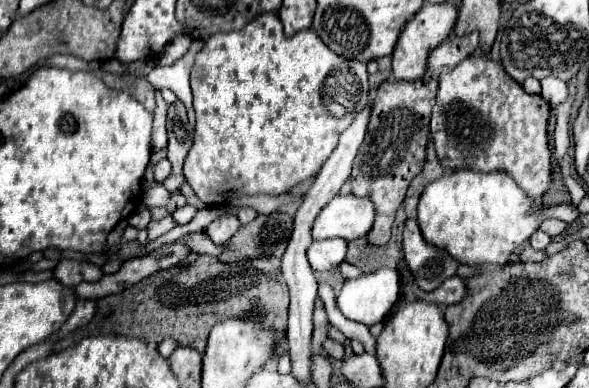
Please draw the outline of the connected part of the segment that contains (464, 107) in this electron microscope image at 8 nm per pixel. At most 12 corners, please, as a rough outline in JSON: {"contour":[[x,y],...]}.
{"contour":[[482,55],[438,73],[446,169],[504,169],[540,203],[550,105]]}

